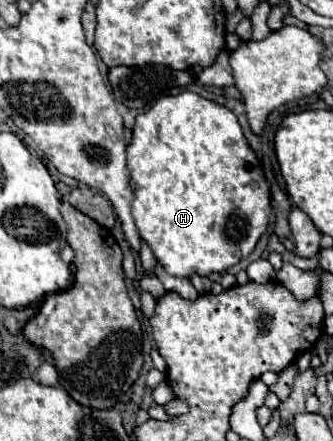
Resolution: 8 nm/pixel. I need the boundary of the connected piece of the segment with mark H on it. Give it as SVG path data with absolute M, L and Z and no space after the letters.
M183 91L179 95L161 97L149 111L137 115L135 127L133 127L133 139L127 145L127 167L129 167L129 173L131 173L131 185L133 185L133 193L135 193L135 199L131 203L131 211L133 211L135 225L139 229L139 237L149 245L157 263L163 265L163 269L169 275L175 275L175 277L181 277L181 279L191 279L191 275L207 277L211 273L223 273L225 269L229 269L231 265L235 265L243 257L247 257L253 251L253 247L257 245L259 237L267 229L269 213L271 213L269 183L263 177L263 171L261 171L261 167L255 159L255 153L247 145L247 139L245 139L245 135L243 135L243 131L237 123L237 117L227 107L223 107L219 103L213 103L213 101L207 101L207 99L199 97L197 93Z

